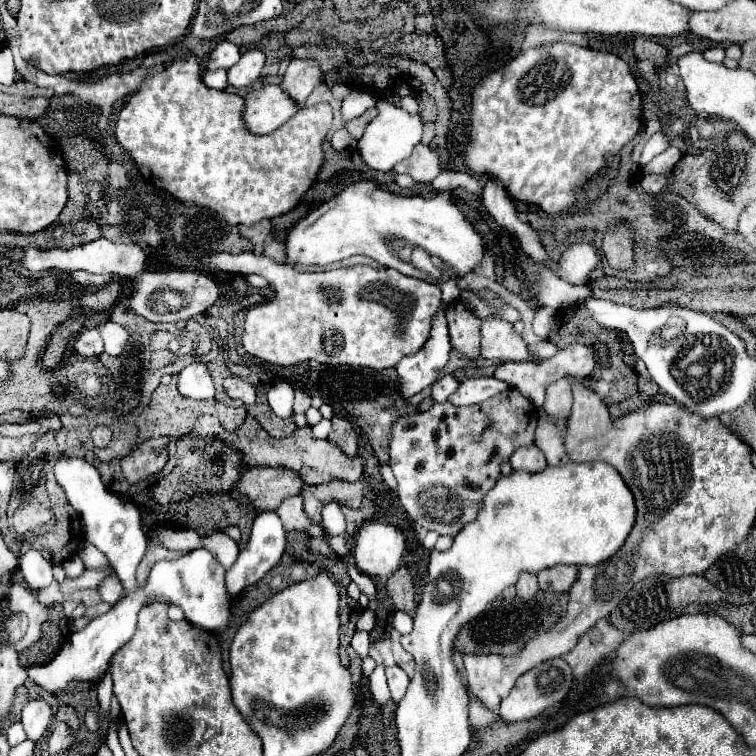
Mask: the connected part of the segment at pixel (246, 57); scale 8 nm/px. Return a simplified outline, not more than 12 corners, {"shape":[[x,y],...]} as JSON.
{"shape":[[244,51],[228,69],[228,83],[246,87],[260,77],[262,51]]}

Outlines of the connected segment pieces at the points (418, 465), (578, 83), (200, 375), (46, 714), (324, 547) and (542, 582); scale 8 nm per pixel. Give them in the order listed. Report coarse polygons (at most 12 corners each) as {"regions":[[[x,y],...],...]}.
{"regions":[[[516,389],[434,403],[390,441],[402,507],[454,537],[534,443]],[[528,49],[472,93],[466,163],[562,213],[640,129],[616,55]],[[198,361],[178,375],[178,391],[190,399],[214,399],[208,365]],[[30,699],[22,725],[32,741],[48,729],[52,709],[44,699]],[[311,537],[307,545],[312,552],[336,556],[322,539]],[[576,565],[542,569],[540,589],[564,593],[578,577]]]}

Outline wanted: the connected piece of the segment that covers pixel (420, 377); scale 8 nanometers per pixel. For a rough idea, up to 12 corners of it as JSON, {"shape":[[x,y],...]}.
{"shape":[[444,309],[432,335],[396,371],[412,397],[440,379],[450,353]]}

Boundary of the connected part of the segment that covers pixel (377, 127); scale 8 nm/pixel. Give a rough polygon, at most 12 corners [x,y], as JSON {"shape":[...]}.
{"shape":[[382,101],[356,151],[392,171],[422,139],[420,117]]}

